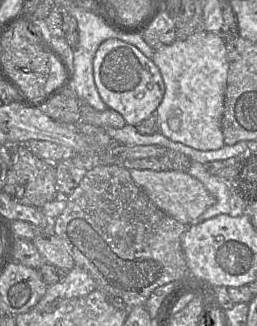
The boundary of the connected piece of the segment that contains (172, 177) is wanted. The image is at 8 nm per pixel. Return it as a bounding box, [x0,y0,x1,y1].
[129,169,216,225]

